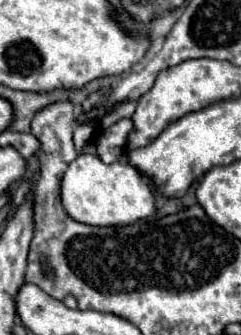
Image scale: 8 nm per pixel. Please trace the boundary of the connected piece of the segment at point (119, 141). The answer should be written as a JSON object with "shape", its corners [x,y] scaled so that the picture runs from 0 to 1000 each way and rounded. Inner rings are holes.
{"shape":[[[498,355],[448,385],[432,385],[398,421],[407,469],[432,487],[490,481],[523,451],[523,409],[539,391],[548,391],[548,355]]]}

